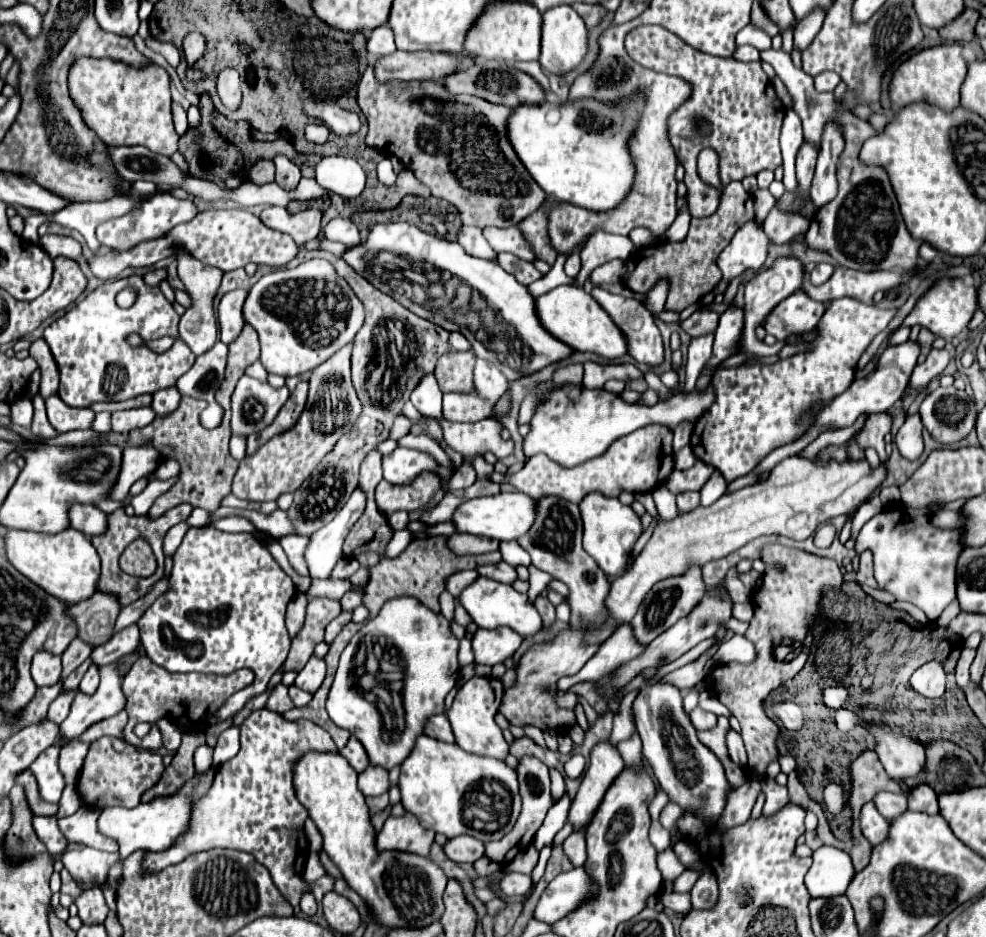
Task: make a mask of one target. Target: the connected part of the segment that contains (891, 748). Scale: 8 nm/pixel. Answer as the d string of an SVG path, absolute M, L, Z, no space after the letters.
M866 725L876 737L876 753L892 779L916 777L926 767L926 753L920 743L914 743L910 737L896 735L890 727Z

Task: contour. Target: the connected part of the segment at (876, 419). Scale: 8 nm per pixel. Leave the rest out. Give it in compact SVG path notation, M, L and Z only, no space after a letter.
M888 411L884 413L874 413L874 415L868 415L862 429L854 433L854 441L858 443L860 449L868 449L868 447L874 447L880 457L884 459L884 437L886 433L890 433L892 429L892 415Z

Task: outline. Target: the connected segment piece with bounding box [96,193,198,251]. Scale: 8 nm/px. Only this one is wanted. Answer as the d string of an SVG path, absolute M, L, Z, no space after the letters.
M168 193L154 195L152 199L142 203L138 209L134 209L130 215L124 215L122 219L112 219L112 221L106 221L106 223L98 225L96 227L96 237L106 247L112 247L116 251L128 251L128 249L132 249L132 247L136 247L144 241L152 241L152 239L158 239L158 237L166 235L178 223L190 221L196 213L198 213L196 205L188 199L176 199Z

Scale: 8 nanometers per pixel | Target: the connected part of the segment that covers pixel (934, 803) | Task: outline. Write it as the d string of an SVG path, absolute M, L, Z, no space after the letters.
M918 785L912 789L912 795L908 797L910 811L920 811L926 815L938 815L938 793L930 789L928 785Z

